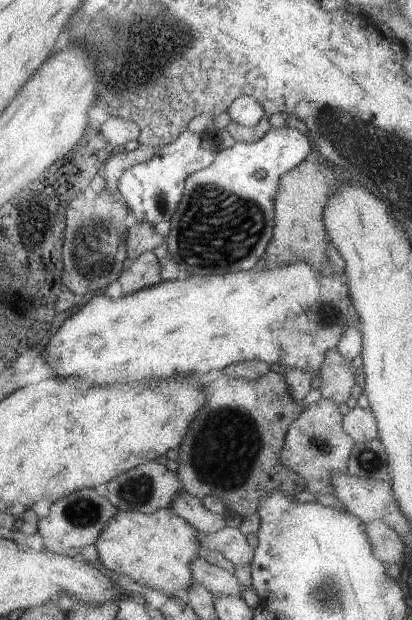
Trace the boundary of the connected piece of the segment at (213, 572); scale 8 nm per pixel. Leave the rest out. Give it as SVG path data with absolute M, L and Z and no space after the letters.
M202 555L189 561L192 580L204 586L213 596L218 594L239 595L239 582L233 573L209 564Z

